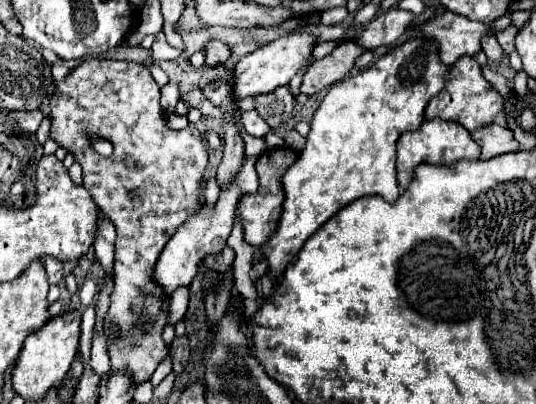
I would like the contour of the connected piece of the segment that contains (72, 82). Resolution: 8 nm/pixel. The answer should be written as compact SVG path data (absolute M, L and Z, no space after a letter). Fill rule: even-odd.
M92 58L92 60L84 60L80 66L72 68L70 74L68 74L64 80L56 82L56 90L54 90L54 96L52 96L52 100L50 100L50 116L48 116L48 118L50 118L50 138L52 138L58 146L66 148L66 150L74 156L74 160L82 166L86 190L90 192L90 196L92 196L92 200L96 202L96 206L100 208L100 212L102 212L104 216L108 216L108 218L114 222L114 226L116 226L114 292L112 292L112 296L110 296L110 310L108 310L108 314L106 314L106 320L104 320L104 322L106 322L106 324L108 324L108 322L116 322L116 324L120 326L120 336L118 336L118 342L108 340L110 366L112 366L112 368L120 368L120 370L130 370L130 372L134 374L134 380L136 380L136 382L144 382L144 380L148 380L148 378L154 374L154 370L158 368L158 364L168 356L168 350L166 350L166 346L164 346L164 342L162 342L162 330L164 330L164 326L166 326L166 318L168 318L166 306L170 304L170 298L166 298L166 296L162 294L162 290L158 290L158 286L154 286L154 284L150 282L150 268L154 268L154 262L156 262L158 254L162 252L162 246L166 246L166 242L172 238L174 230L176 230L182 222L186 222L186 218L188 218L194 210L198 210L198 206L202 204L202 202L200 202L200 180L202 180L202 172L204 172L204 168L206 168L206 164L208 164L206 146L204 146L204 142L202 142L204 138L202 138L202 134L200 134L192 124L190 124L190 128L186 128L186 130L168 130L168 128L166 128L166 116L164 116L164 112L162 112L162 108L160 108L160 88L156 86L156 82L154 82L154 78L150 76L148 68L146 68L144 64L138 64L138 62L94 60L94 58ZM94 136L112 142L114 152L112 152L110 158L104 158L104 156L96 154L96 150L90 146L90 138L94 138Z

